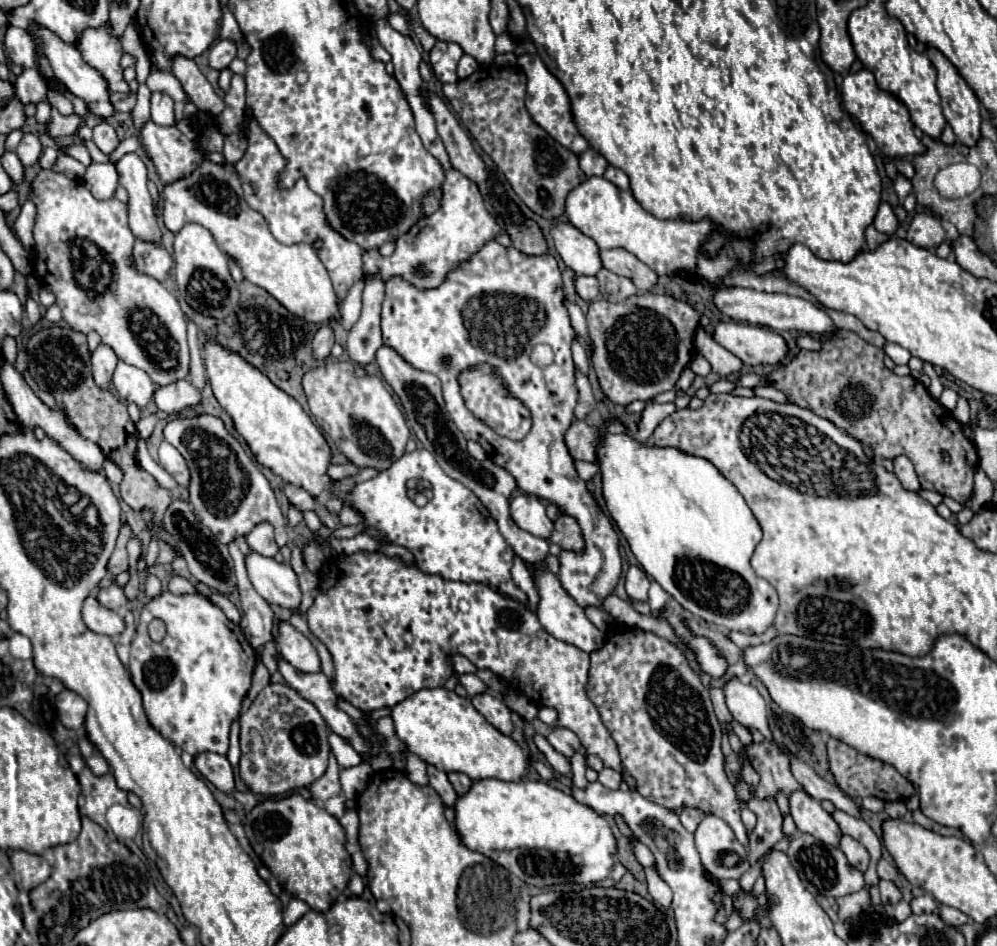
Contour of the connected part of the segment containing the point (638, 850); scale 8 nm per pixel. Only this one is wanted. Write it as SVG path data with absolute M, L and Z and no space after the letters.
M632 841L632 853L634 853L634 857L638 859L638 863L642 867L650 867L652 871L656 871L656 867L654 867L654 855L652 855L652 851L646 845L642 845L638 841Z

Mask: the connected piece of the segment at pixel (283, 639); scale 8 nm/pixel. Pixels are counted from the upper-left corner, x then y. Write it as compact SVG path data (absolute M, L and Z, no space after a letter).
M278 621L278 635L276 647L280 655L298 671L302 673L316 673L320 671L320 657L308 637L304 637L298 629L292 627L290 621Z

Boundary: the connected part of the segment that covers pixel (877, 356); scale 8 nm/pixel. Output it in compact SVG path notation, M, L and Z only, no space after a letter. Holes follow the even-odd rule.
M838 329L838 335L820 337L820 351L800 349L786 365L774 369L764 375L772 387L780 389L790 403L798 407L806 407L816 415L830 419L838 429L858 439L870 459L894 459L898 455L906 455L916 469L922 489L938 491L940 495L952 497L958 503L968 503L974 493L974 473L978 469L978 451L974 443L966 437L962 423L958 423L952 411L944 409L928 389L914 377L900 377L894 371L886 369L884 353L880 347L874 347L860 339L852 331ZM942 453L950 455L950 461L944 461Z

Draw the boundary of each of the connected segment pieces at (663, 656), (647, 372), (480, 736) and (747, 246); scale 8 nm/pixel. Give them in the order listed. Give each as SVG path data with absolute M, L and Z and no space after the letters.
M616 627L608 633L606 645L590 655L590 661L592 665L586 683L588 699L596 705L602 723L616 741L624 767L636 779L636 791L648 801L666 809L694 807L704 815L716 815L724 819L738 841L748 847L748 831L740 819L740 803L724 771L724 755L720 751L720 723L714 715L708 689L688 667L684 653L654 633L642 629L626 631Z
M644 293L620 303L596 299L590 303L586 321L592 339L592 365L600 387L610 401L620 405L650 401L658 393L674 389L682 369L696 353L692 339L700 315L688 303L668 295Z
M444 687L416 691L392 709L391 717L396 735L406 749L440 771L466 773L474 781L486 777L518 781L528 769L528 753L520 745L494 729L468 697L460 697Z
M588 177L570 191L566 199L566 217L578 231L594 239L600 249L622 247L652 267L658 275L678 275L688 281L718 281L740 261L748 263L752 259L752 243L738 239L730 239L716 257L708 257L700 251L700 245L712 231L708 219L698 223L658 219L634 199L632 191L622 191L604 177Z

